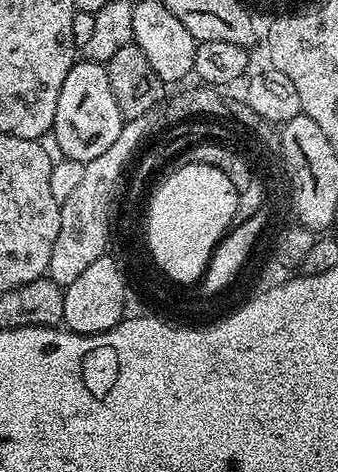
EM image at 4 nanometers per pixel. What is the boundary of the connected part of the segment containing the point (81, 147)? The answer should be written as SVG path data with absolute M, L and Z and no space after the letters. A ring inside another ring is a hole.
M85 59L73 64L70 74L66 74L66 82L62 82L62 94L58 94L58 110L52 123L52 132L60 147L59 155L69 160L85 162L98 158L98 154L110 150L110 145L114 143L114 138L118 138L125 122L124 115L118 110L118 102L114 102L114 90L110 90L107 67Z

